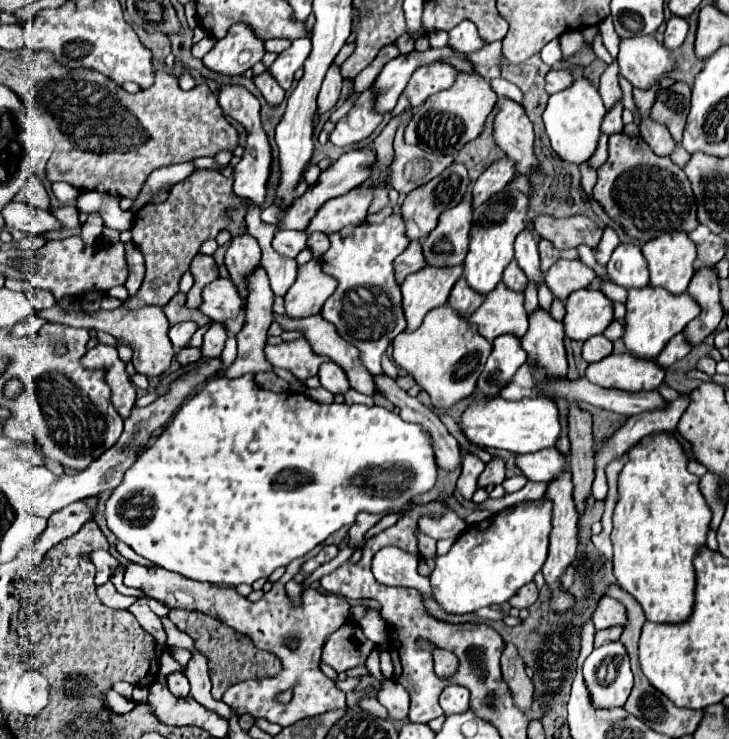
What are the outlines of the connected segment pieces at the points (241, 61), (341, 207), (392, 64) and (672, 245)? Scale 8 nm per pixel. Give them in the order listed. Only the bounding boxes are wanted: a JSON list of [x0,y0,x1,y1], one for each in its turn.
[[203,23,265,77],[307,167,379,235],[371,47,457,115],[643,231,697,295]]

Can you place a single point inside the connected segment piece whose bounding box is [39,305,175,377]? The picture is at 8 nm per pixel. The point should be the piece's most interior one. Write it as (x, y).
(145, 330)

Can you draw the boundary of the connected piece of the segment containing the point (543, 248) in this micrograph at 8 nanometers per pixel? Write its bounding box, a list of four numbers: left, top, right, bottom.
[539,239,579,271]

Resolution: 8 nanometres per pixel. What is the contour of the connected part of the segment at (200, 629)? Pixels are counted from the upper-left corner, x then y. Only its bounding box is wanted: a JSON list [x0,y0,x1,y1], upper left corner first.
[175,609,281,699]

